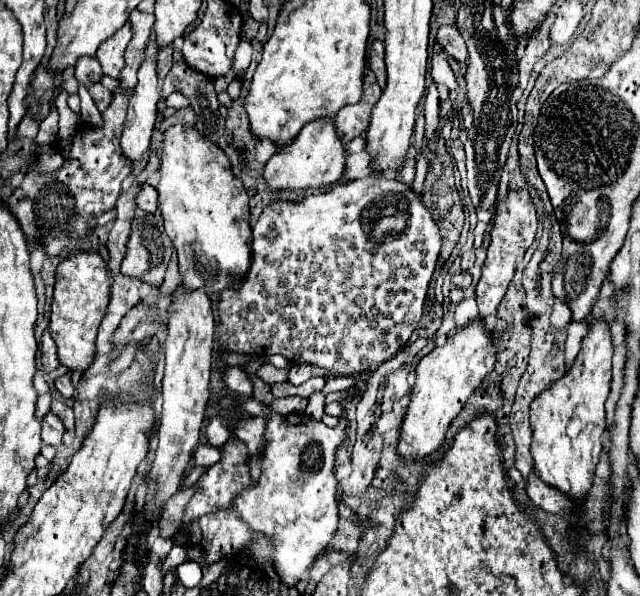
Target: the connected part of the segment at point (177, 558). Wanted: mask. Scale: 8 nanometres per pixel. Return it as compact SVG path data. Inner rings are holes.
M179 545L174 546L167 555L164 564L162 565L162 571L165 575L171 568L176 568L178 565L186 561L186 550Z

